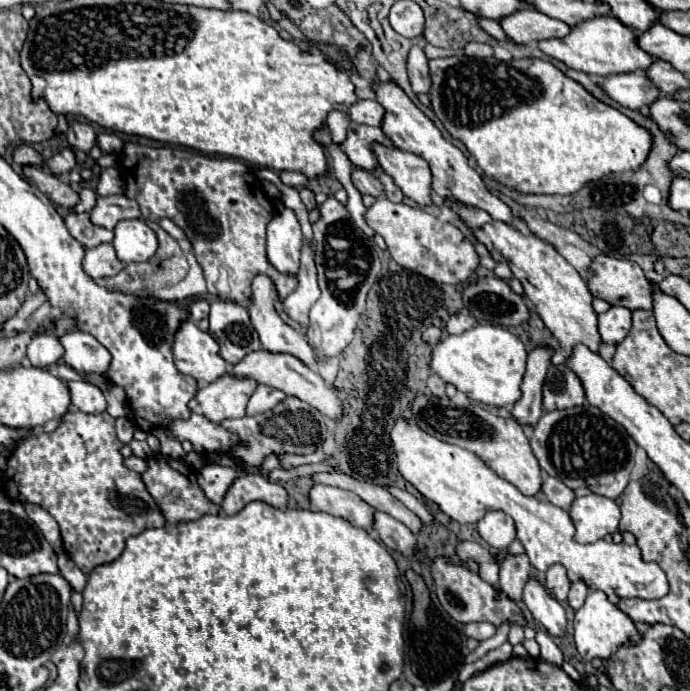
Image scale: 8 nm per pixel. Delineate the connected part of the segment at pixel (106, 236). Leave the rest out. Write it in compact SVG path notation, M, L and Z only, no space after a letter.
M71 212L65 218L65 226L71 232L71 236L75 240L79 240L85 248L93 248L93 246L99 246L103 242L111 242L113 240L113 232L107 230L107 228L91 224L87 212L83 212L83 214Z

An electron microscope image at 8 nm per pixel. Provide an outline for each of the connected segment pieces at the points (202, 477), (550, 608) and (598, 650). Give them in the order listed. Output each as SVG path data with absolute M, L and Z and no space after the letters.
M207 464L201 468L199 472L199 486L203 488L205 496L213 502L213 504L221 504L225 492L229 490L231 482L237 476L243 476L245 472L241 470L241 466L237 464L235 468L225 468L219 464Z
M531 578L527 582L525 592L523 592L523 602L531 610L533 618L537 622L541 622L543 628L551 636L555 636L555 638L563 638L565 636L567 618L565 618L563 606L535 578Z
M599 590L589 592L585 598L585 604L575 612L575 642L577 642L577 650L583 656L583 660L593 660L593 658L601 658L607 660L621 644L625 642L633 642L637 644L641 640L641 632L633 626L631 618L627 614L623 614L615 604L611 604L607 600L607 596Z

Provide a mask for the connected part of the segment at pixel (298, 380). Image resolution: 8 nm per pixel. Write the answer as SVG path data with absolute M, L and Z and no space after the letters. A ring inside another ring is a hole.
M267 350L251 352L239 364L233 364L231 374L237 378L251 378L257 384L267 384L271 388L285 392L287 396L297 396L299 400L315 406L321 414L325 414L331 420L339 420L343 416L343 404L337 398L337 394L333 392L333 388L327 386L317 372L313 372L311 368L307 368L305 364L301 364L297 358L293 358L289 354L273 354Z

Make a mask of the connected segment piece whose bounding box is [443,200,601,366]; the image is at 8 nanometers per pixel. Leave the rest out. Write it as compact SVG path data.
M443 200L443 204L451 208L465 222L465 226L477 238L477 242L481 242L489 250L491 258L495 262L507 262L513 276L521 282L525 296L531 300L531 304L535 306L547 328L559 340L559 348L557 352L553 352L549 360L551 366L559 366L569 356L571 348L579 342L597 352L601 338L597 332L597 314L591 306L593 296L585 280L579 276L579 272L551 244L543 242L533 234L525 236L525 232L507 222L493 220L485 210L459 204L457 200Z

